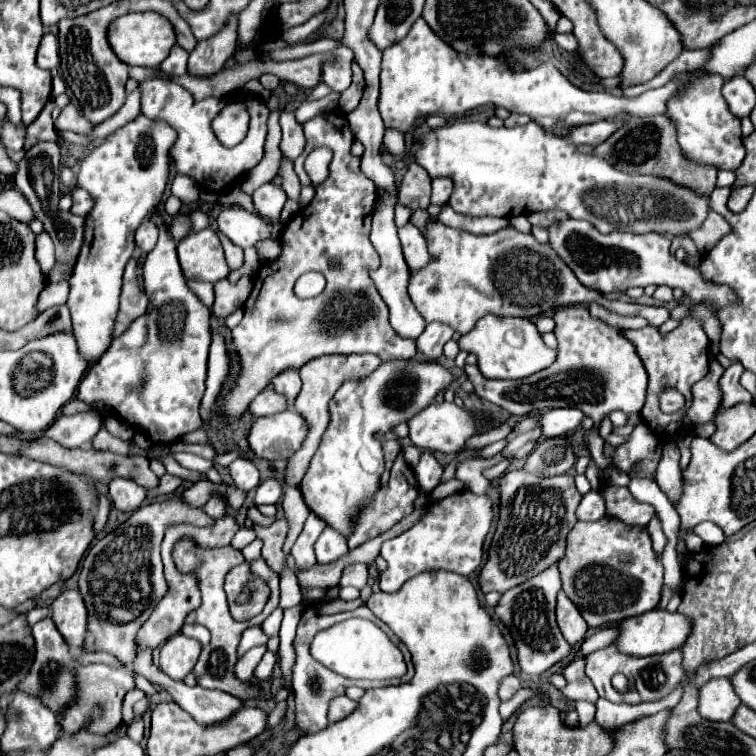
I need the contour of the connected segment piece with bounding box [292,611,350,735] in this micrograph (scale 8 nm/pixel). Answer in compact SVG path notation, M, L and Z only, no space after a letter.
M304 611L302 613L302 621L298 625L298 633L294 639L294 647L296 647L296 665L294 665L294 675L292 675L292 683L294 683L294 697L296 697L296 729L300 733L316 733L320 729L328 727L328 705L332 701L332 697L344 695L344 689L348 687L348 679L340 677L338 673L326 669L324 665L320 665L312 655L310 655L310 641L314 639L314 635L320 629L332 627L338 621L348 619L350 613L336 613L336 615L318 615L318 611Z

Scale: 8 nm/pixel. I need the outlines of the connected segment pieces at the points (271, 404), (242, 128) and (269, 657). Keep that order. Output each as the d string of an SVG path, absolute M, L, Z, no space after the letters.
M266 387L264 391L260 391L256 395L256 399L250 403L250 413L254 417L262 417L262 415L274 415L288 409L288 401L282 393L276 393L272 387Z
M232 101L216 115L216 119L212 121L212 129L224 147L234 147L246 137L248 119L248 105Z
M264 653L262 661L258 663L256 671L254 671L254 677L258 681L268 681L272 677L272 669L274 669L274 663L276 663L276 655L274 653Z

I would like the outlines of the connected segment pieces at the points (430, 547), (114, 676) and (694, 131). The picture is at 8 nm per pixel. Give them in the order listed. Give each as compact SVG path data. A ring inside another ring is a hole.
M460 491L436 501L426 509L422 519L402 535L382 545L382 557L388 567L380 573L378 585L386 593L396 593L410 577L424 571L452 571L468 577L482 563L484 539L494 519L494 503L488 495Z
M90 663L84 665L82 669L76 669L76 679L80 693L78 693L78 701L76 705L72 705L72 709L68 709L64 713L64 719L60 721L66 733L78 733L80 729L88 729L90 733L98 733L98 735L106 735L112 729L116 729L122 721L122 699L124 695L136 687L134 681L134 669L130 665L102 665L102 663ZM94 709L102 709L102 713L98 717L92 715Z
M678 73L674 77L674 81L680 81L680 93L670 101L668 105L668 117L676 123L678 127L678 143L684 151L686 157L690 157L692 161L704 163L704 165L714 165L718 169L736 169L742 159L744 159L744 145L742 145L742 133L740 133L740 119L736 115L732 115L732 111L728 109L720 89L724 85L724 81L718 75L704 75L704 73Z

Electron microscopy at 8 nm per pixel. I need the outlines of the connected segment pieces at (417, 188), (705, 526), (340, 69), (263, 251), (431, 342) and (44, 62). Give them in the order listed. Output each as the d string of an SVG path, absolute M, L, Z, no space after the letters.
M410 163L398 189L398 201L412 213L416 209L428 209L430 205L430 175L418 163Z
M700 523L700 525L696 525L693 528L694 533L706 543L706 545L718 545L718 543L722 543L726 537L724 537L724 533L722 533L722 529L720 527L716 527L714 523Z
M338 47L336 51L332 51L340 61L324 65L322 67L322 81L332 89L332 93L342 93L350 87L350 63L354 59L354 53L348 47Z
M274 239L270 241L262 241L258 247L258 255L262 259L276 259L280 255L280 243L276 243Z
M428 323L424 333L416 339L418 341L418 351L424 353L426 359L438 359L442 355L442 347L446 341L450 341L454 335L454 329L442 323Z
M48 31L44 33L42 37L42 43L40 43L40 49L38 49L38 57L36 57L36 63L40 69L54 69L60 65L60 55L58 55L58 37L56 33Z

